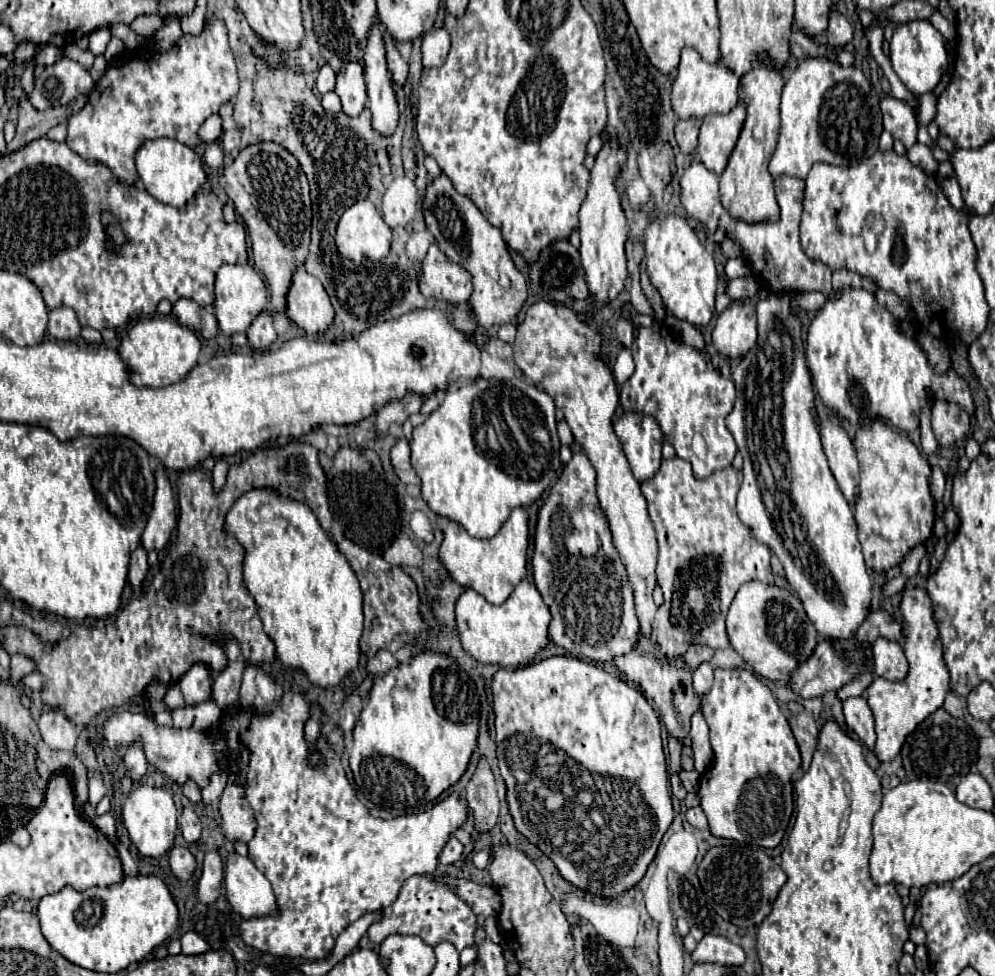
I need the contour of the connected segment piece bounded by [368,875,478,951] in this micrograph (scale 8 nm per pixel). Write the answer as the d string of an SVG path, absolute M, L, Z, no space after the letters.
M414 875L406 879L396 901L384 909L384 917L380 923L368 927L368 939L380 945L388 935L418 935L428 945L436 945L440 941L450 941L458 951L468 947L474 941L474 925L478 925L478 917L474 917L472 909L448 887L434 883L426 875Z

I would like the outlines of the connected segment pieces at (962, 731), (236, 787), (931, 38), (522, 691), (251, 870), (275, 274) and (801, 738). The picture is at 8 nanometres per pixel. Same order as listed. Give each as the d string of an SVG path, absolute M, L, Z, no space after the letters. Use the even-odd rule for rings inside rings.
M944 709L934 711L926 721L922 721L914 733L906 737L902 745L902 763L906 769L908 779L924 779L924 781L940 781L954 789L958 781L972 771L974 763L978 761L978 741L972 737L968 723L962 719L954 719Z
M240 783L226 785L220 797L220 815L222 815L222 831L228 841L248 843L254 837L258 823L254 821L254 811L246 801L246 789L242 789Z
M930 21L902 23L894 29L894 35L890 39L890 61L896 75L906 85L908 91L912 91L916 95L930 93L948 69L948 55L946 55L944 37L932 27Z
M548 657L538 663L532 663L528 667L518 667L518 669L498 669L492 677L492 705L494 705L494 725L496 725L496 753L498 753L498 765L500 765L500 775L506 783L506 801L510 815L514 819L514 825L520 835L524 835L530 843L534 843L558 869L558 873L572 883L574 887L588 891L596 897L618 897L626 893L628 889L636 887L652 859L656 857L658 845L662 841L662 835L668 831L674 811L672 811L672 801L670 801L670 791L668 791L668 773L666 773L666 759L664 759L664 749L662 749L662 739L660 739L660 721L650 703L644 699L644 695L630 687L626 681L606 673L604 669L580 661L576 657ZM592 805L602 805L608 809L610 817L610 831L614 835L612 845L600 845L598 843L598 829L588 817L588 807Z
M238 853L226 859L224 889L230 905L242 919L266 917L278 913L278 903L270 881L256 869L256 865Z
M262 141L244 147L240 155L228 167L224 167L218 181L250 231L254 267L268 281L268 313L270 317L276 317L278 313L286 311L286 293L290 289L294 269L304 265L308 257L312 223L308 179L292 153L282 149L282 145Z
M790 719L790 727L792 727L792 733L794 733L796 743L798 743L798 747L800 747L800 755L802 759L801 769L807 771L808 767L810 767L810 761L812 761L812 755L814 755L814 751L816 751L816 743L818 743L818 739L816 739L816 735L812 735L810 731L798 727L794 719Z

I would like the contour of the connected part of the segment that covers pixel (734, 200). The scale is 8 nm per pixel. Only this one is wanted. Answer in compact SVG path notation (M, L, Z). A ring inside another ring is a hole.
M760 65L758 69L746 73L740 81L740 97L748 105L748 117L728 161L728 167L720 177L720 195L722 205L730 213L730 217L744 223L778 221L778 201L774 195L774 181L768 173L768 161L778 143L782 87L784 77L778 71L768 69L768 65Z

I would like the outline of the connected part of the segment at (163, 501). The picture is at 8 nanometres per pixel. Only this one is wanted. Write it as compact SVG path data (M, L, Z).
M158 471L154 509L150 513L146 531L142 533L142 547L146 551L162 551L170 541L174 527L176 527L176 511L174 511L172 485L164 475L164 471Z

